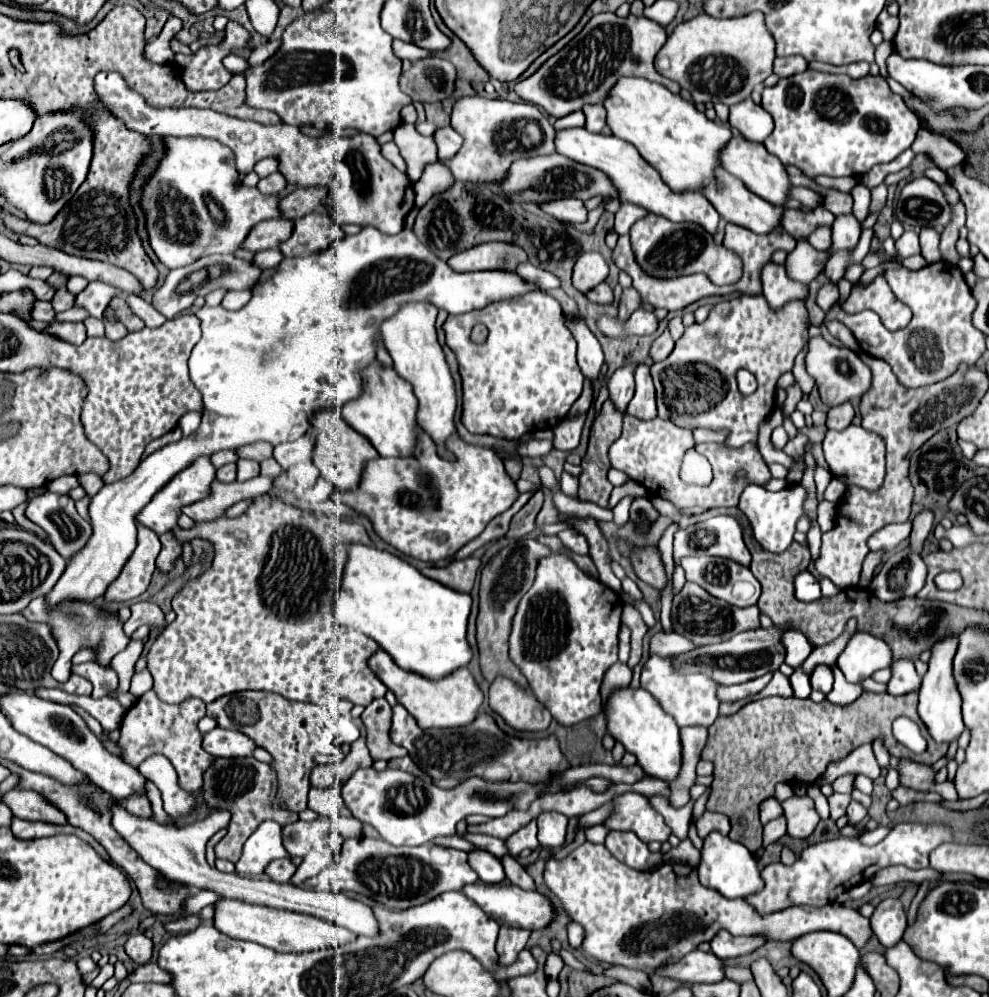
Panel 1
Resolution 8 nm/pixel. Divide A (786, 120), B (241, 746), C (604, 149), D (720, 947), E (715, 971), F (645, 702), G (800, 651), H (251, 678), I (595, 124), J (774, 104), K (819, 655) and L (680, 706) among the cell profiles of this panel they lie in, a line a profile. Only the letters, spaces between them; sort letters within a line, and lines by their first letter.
A J
B
C
D
E
F
G
H
I
K
L

